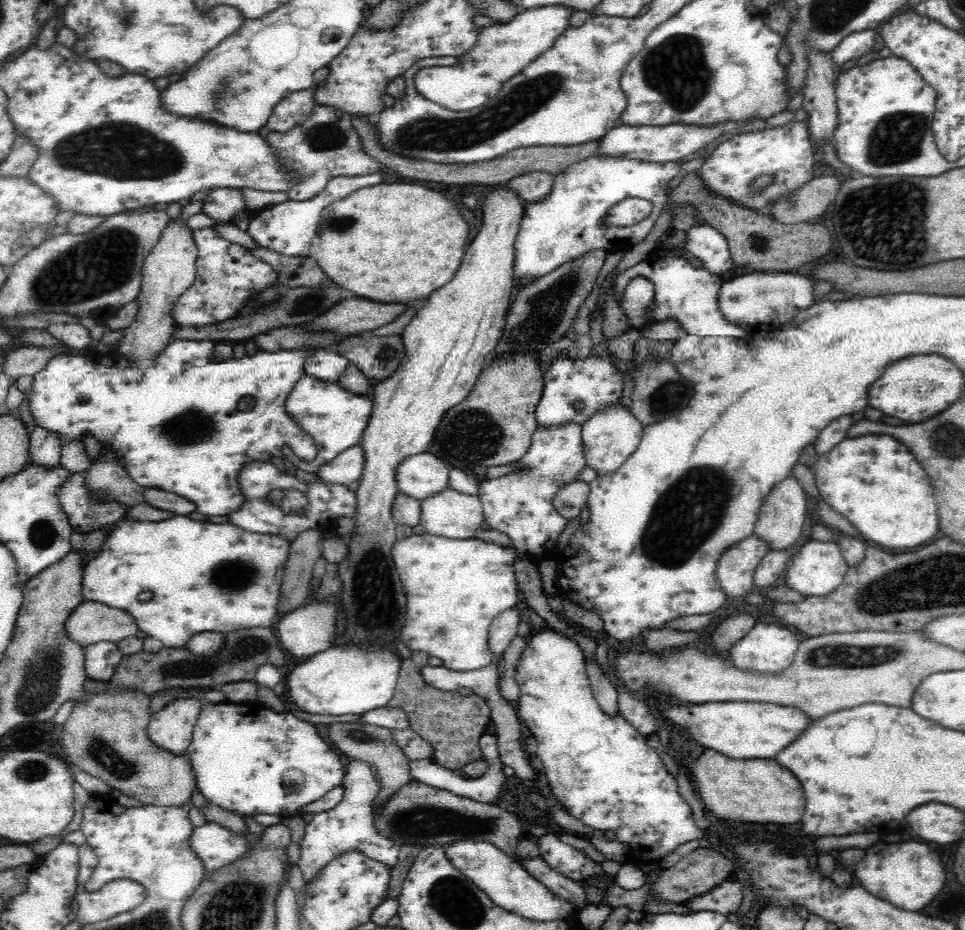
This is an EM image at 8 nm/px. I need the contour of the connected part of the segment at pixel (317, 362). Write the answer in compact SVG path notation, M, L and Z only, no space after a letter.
M318 350L306 360L304 376L312 376L316 380L336 384L348 366L350 362L344 356L336 354L334 350Z

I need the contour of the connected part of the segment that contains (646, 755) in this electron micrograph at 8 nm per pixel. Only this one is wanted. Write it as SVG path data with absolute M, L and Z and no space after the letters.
M542 630L532 636L530 644L520 648L520 662L514 678L520 686L518 716L536 738L538 758L548 778L546 792L564 808L564 812L604 834L614 830L616 840L630 846L630 860L634 862L660 862L680 844L704 836L692 820L692 808L678 794L672 772L662 764L656 750L648 746L648 740L638 734L626 718L612 718L602 712L586 674L586 658L570 636L556 630Z

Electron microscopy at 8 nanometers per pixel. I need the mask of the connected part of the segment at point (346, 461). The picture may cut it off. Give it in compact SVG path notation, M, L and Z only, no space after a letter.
M356 444L340 452L332 462L324 464L316 474L318 480L326 484L340 484L348 488L352 482L360 480L362 470L364 470L364 450L362 444Z

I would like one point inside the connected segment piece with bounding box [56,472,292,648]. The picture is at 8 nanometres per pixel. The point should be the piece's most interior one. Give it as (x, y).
(208, 577)

